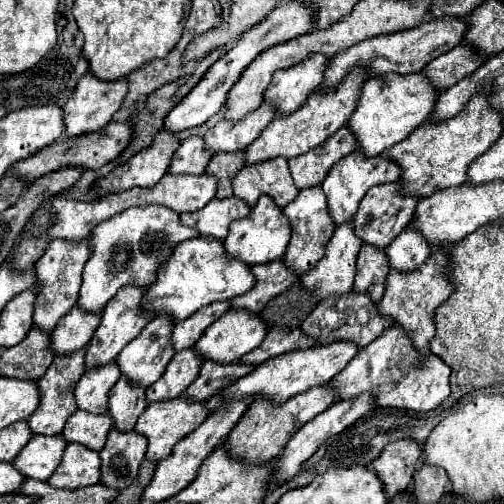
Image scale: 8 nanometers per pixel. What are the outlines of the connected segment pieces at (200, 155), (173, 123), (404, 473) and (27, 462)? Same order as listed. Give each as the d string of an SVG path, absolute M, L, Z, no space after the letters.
M191 136L189 140L185 140L175 150L167 172L171 172L171 174L201 176L201 174L205 174L205 168L209 164L211 156L213 154L209 154L209 150L205 150L205 146L203 146L203 138Z
M287 2L287 4L281 4L277 6L261 24L257 24L255 28L247 30L241 34L239 42L227 50L205 74L205 78L201 78L201 82L193 88L193 94L187 94L171 112L169 116L165 118L165 130L167 132L181 132L181 130L187 130L187 128L195 128L195 126L201 126L205 124L213 114L217 114L223 104L225 104L225 96L229 92L229 88L237 82L237 78L241 76L241 72L245 70L245 66L257 58L259 52L275 46L275 44L281 44L281 42L287 42L295 36L301 36L305 32L311 32L313 30L313 10L309 10L309 6L301 6L299 2Z
M401 438L385 446L381 456L373 462L373 470L383 480L389 498L393 498L397 492L405 490L411 484L417 462L421 458L421 450L423 446L417 440Z
M33 436L13 460L13 466L27 478L47 480L61 462L67 442L61 436Z

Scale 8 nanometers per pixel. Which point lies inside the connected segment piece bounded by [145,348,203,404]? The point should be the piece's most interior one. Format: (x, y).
(183, 369)

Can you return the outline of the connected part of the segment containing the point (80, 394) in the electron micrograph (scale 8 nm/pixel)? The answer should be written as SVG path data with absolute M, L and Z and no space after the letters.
M117 364L101 366L101 370L87 370L81 380L75 384L75 404L79 410L91 414L105 414L107 412L107 394L113 384L119 380Z

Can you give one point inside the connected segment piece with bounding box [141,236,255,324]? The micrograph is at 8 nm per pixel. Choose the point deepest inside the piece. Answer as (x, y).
(198, 272)

